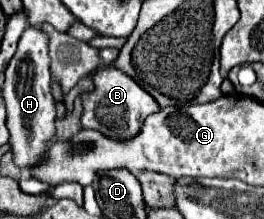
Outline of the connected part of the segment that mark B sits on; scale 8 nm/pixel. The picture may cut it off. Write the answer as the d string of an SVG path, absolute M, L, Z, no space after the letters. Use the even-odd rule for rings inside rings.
M105 65L105 67L99 67L97 71L93 71L91 75L93 75L95 89L89 93L81 93L81 101L83 101L81 127L101 131L107 137L129 139L139 131L143 119L149 113L159 111L157 101L145 89L141 89L141 85L137 85L137 81L133 81L133 77L121 73L121 69L113 69L111 65Z

